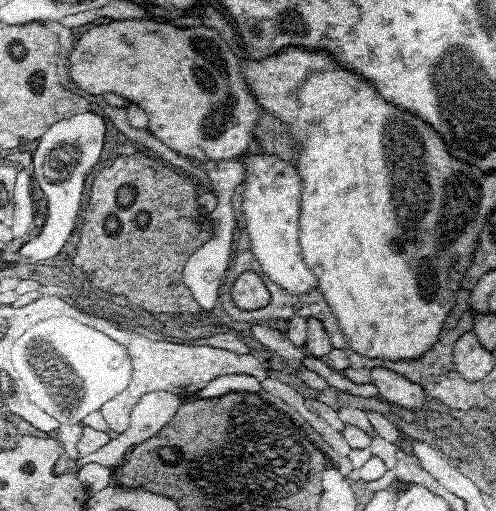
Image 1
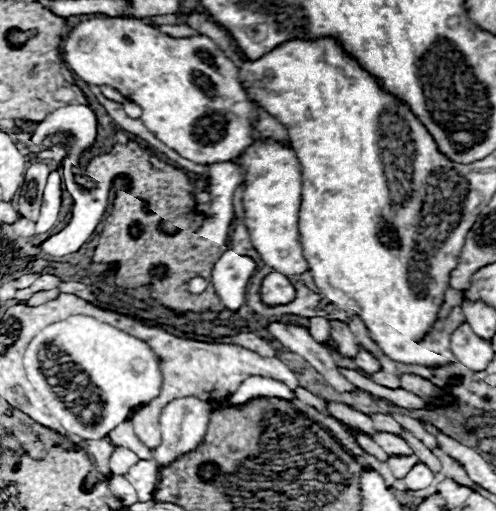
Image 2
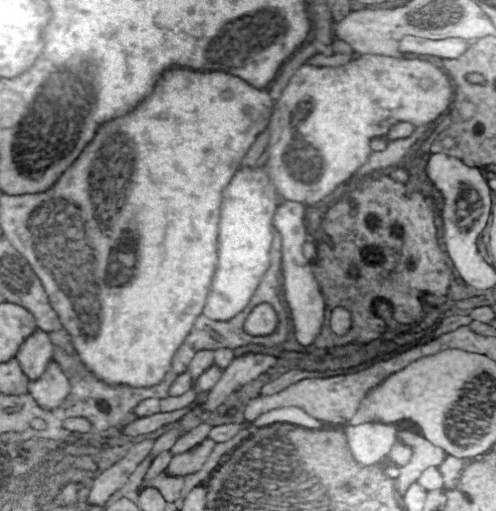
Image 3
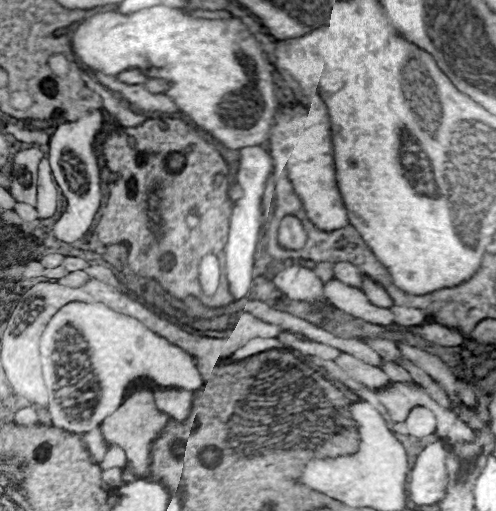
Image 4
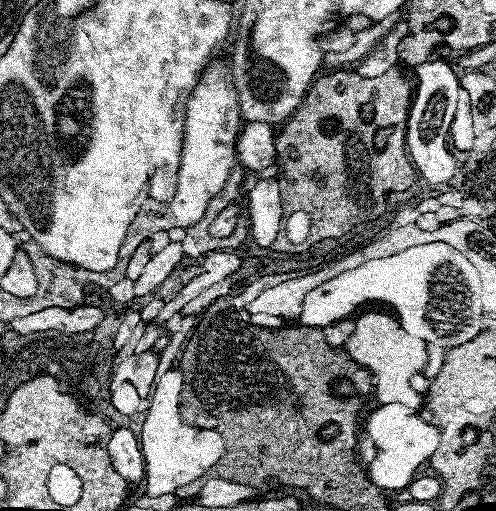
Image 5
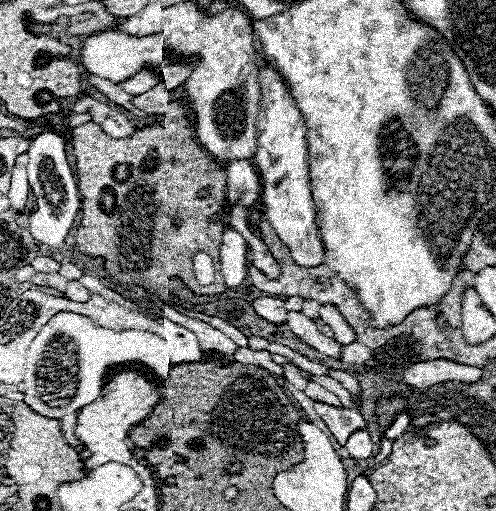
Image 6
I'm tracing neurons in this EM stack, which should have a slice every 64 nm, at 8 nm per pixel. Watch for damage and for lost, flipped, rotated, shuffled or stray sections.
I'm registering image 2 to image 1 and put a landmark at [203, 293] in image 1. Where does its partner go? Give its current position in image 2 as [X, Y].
[226, 292]

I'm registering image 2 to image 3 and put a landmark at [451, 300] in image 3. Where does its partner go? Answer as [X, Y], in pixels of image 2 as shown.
[85, 265]

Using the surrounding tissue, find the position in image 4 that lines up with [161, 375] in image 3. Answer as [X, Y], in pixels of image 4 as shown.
[399, 288]

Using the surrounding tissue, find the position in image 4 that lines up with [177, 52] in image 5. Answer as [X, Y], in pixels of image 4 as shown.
[335, 61]

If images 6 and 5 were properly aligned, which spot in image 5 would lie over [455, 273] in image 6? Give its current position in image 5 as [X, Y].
[33, 228]

